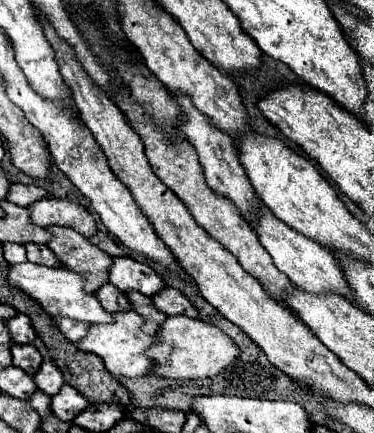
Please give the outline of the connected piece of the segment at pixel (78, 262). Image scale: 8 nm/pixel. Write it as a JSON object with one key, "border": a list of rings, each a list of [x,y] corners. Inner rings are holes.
{"border":[[[50,226],[48,230],[54,234],[54,238],[48,242],[48,248],[60,258],[66,268],[80,272],[86,278],[86,292],[94,294],[108,282],[112,258],[104,250],[90,244],[88,238],[74,232],[72,228]]]}

